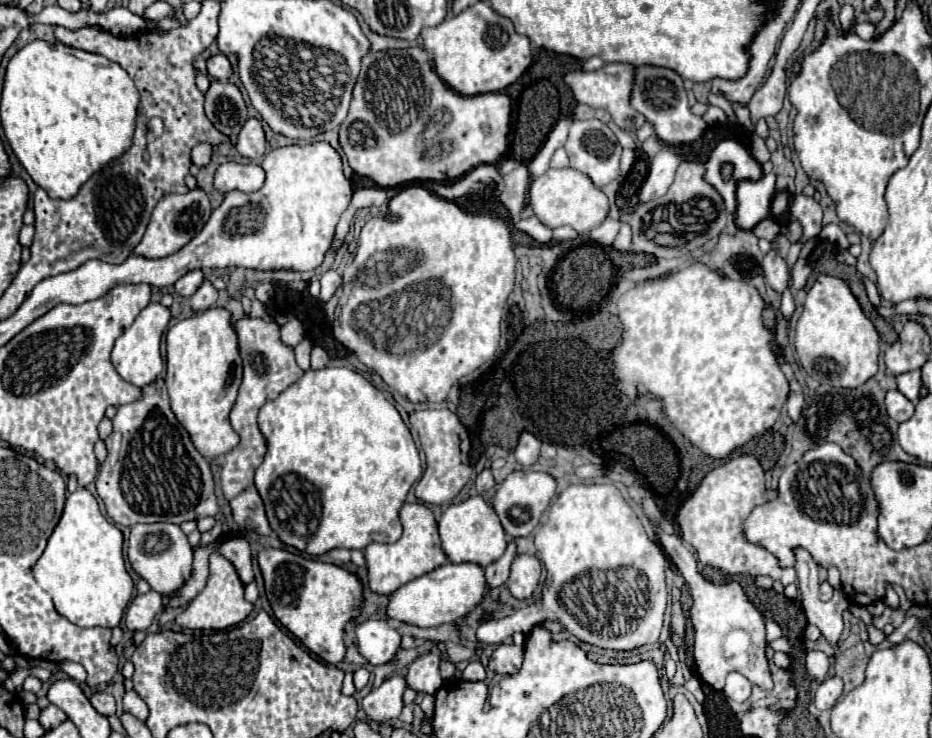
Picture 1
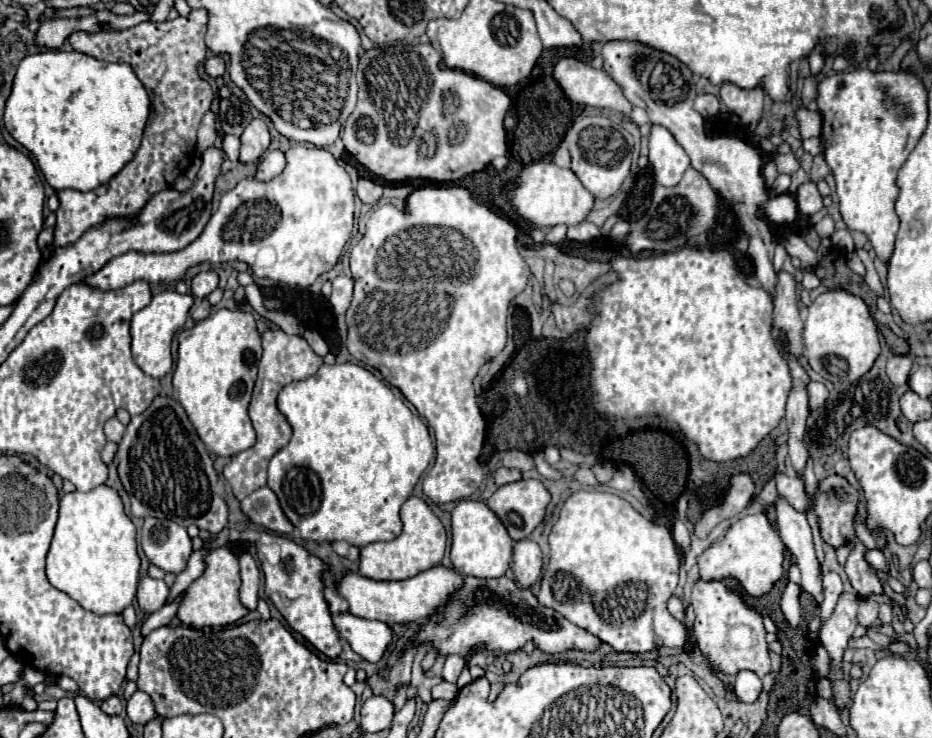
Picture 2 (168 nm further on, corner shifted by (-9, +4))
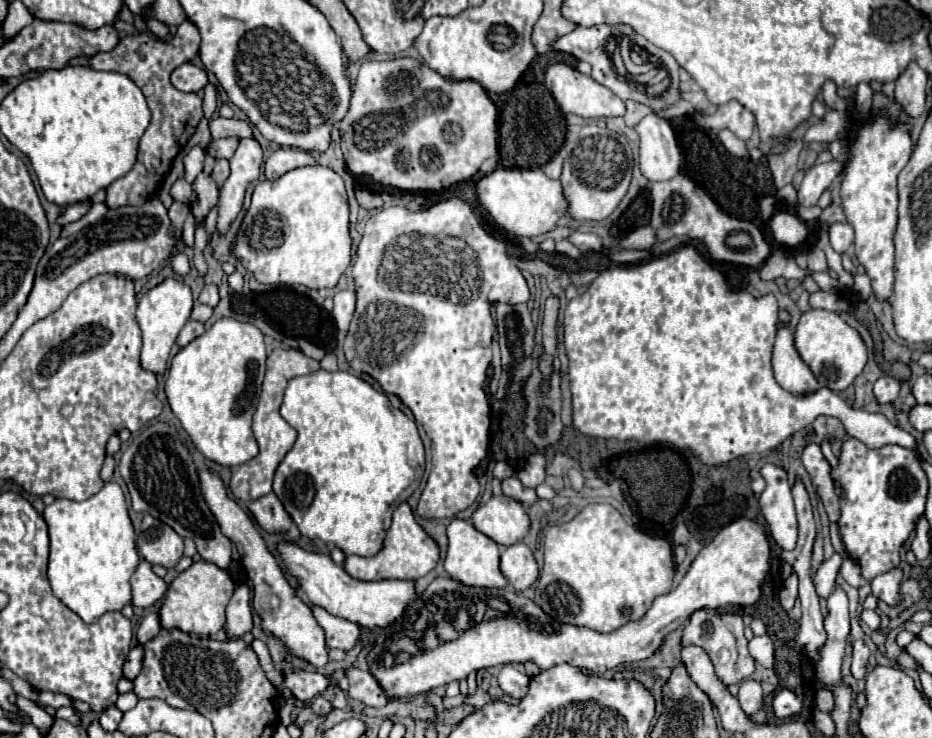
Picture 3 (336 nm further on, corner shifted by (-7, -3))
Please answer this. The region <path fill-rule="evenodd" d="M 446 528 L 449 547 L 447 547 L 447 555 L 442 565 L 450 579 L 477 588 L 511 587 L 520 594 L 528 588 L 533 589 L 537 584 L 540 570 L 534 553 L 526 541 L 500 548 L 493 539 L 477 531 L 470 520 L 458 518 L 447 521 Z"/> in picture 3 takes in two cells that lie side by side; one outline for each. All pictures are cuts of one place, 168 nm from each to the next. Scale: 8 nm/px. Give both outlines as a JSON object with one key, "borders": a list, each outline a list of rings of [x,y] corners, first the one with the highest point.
{"borders":[[[[453,518],[447,521],[447,555],[445,555],[444,569],[450,579],[455,579],[464,585],[477,588],[502,589],[509,587],[506,577],[501,573],[500,545],[493,539],[483,535],[473,527],[470,520]]],[[[526,541],[500,548],[501,573],[516,593],[522,594],[537,584],[540,570],[533,554]]]]}

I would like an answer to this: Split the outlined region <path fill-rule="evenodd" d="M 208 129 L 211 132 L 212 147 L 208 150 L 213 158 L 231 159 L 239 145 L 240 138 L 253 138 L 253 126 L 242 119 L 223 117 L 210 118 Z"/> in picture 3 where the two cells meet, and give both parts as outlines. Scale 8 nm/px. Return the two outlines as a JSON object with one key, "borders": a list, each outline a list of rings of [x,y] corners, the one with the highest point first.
{"borders":[[[[223,117],[210,118],[208,129],[212,140],[237,136],[237,138],[253,138],[253,126],[242,119],[227,119]]],[[[237,136],[212,140],[212,147],[210,147],[208,152],[210,155],[213,155],[213,158],[231,159],[235,154],[239,142],[240,138],[237,138]]]]}

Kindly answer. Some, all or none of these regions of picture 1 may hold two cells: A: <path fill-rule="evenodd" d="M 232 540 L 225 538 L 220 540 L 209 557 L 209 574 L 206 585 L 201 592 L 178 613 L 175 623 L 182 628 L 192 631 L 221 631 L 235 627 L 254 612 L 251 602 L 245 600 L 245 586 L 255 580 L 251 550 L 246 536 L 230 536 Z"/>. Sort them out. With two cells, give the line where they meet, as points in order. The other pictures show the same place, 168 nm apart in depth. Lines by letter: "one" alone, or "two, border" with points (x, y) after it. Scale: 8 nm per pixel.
A: two, border (217, 546), (218, 551), (233, 566), (238, 579), (244, 587)

